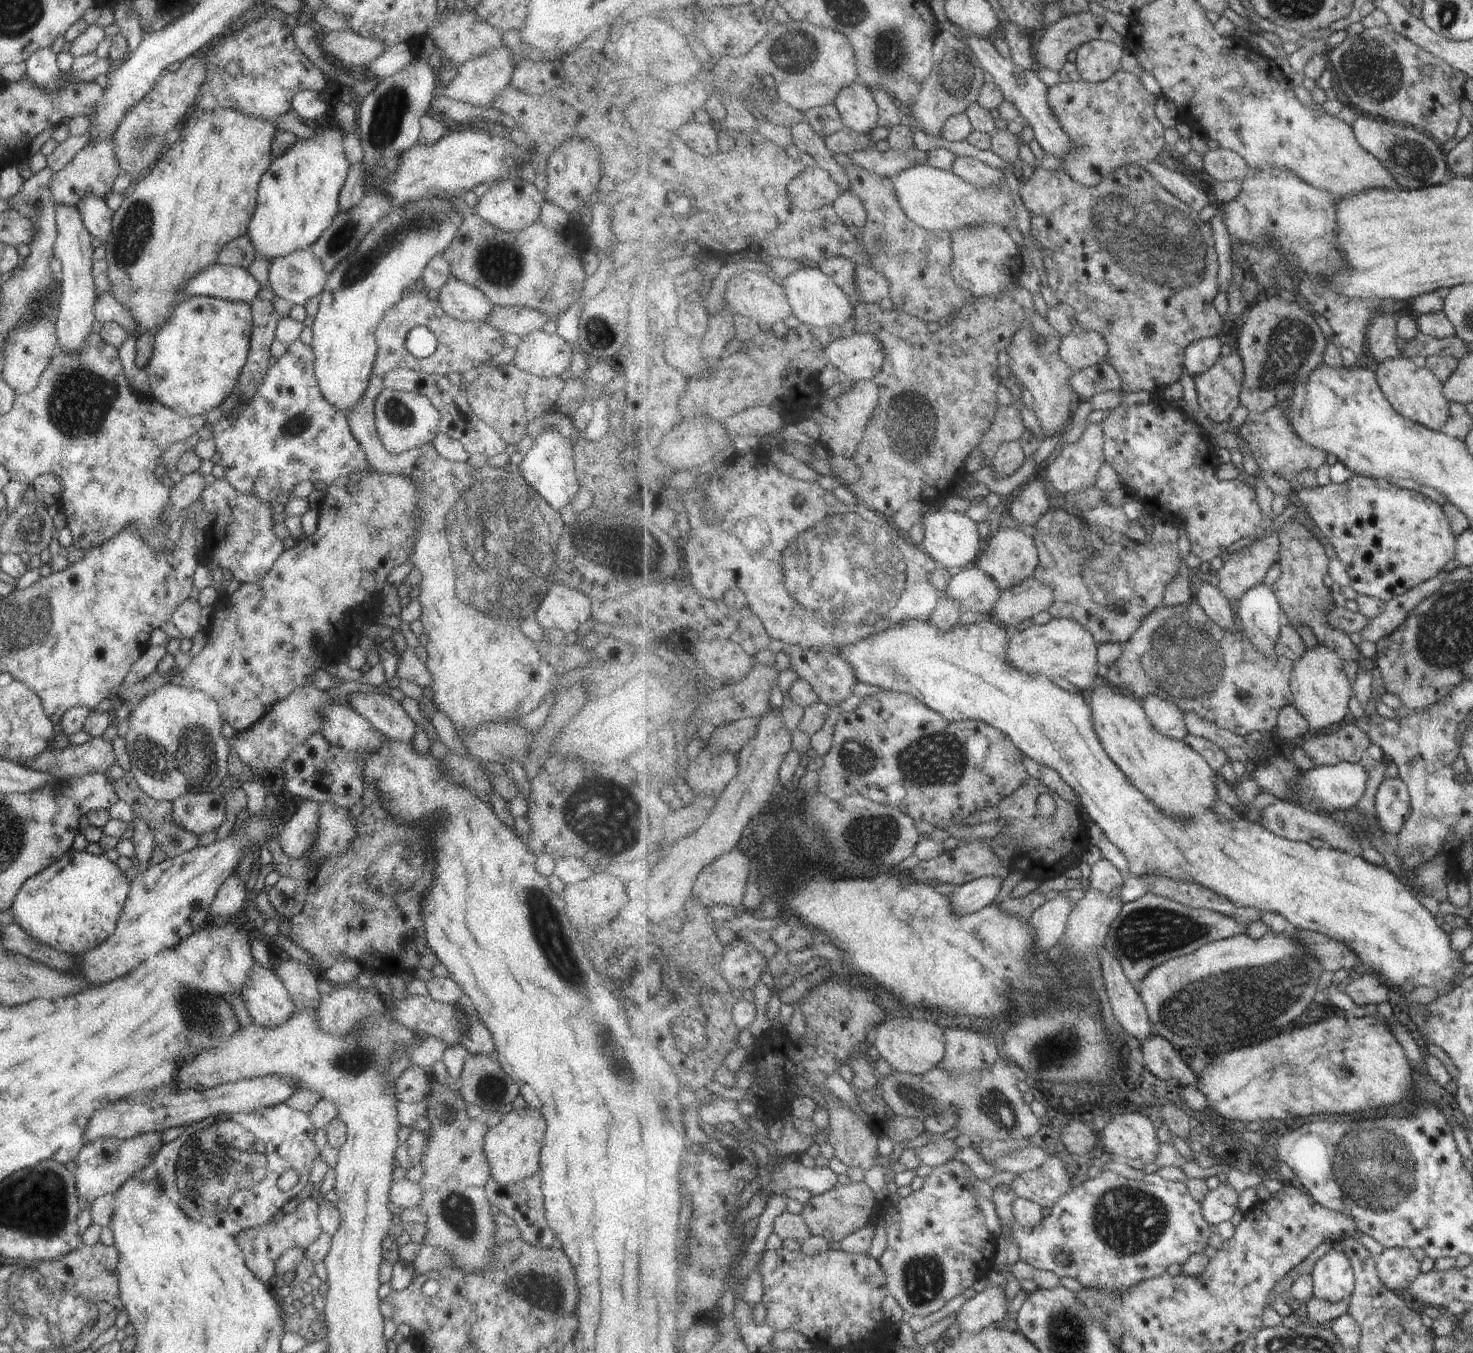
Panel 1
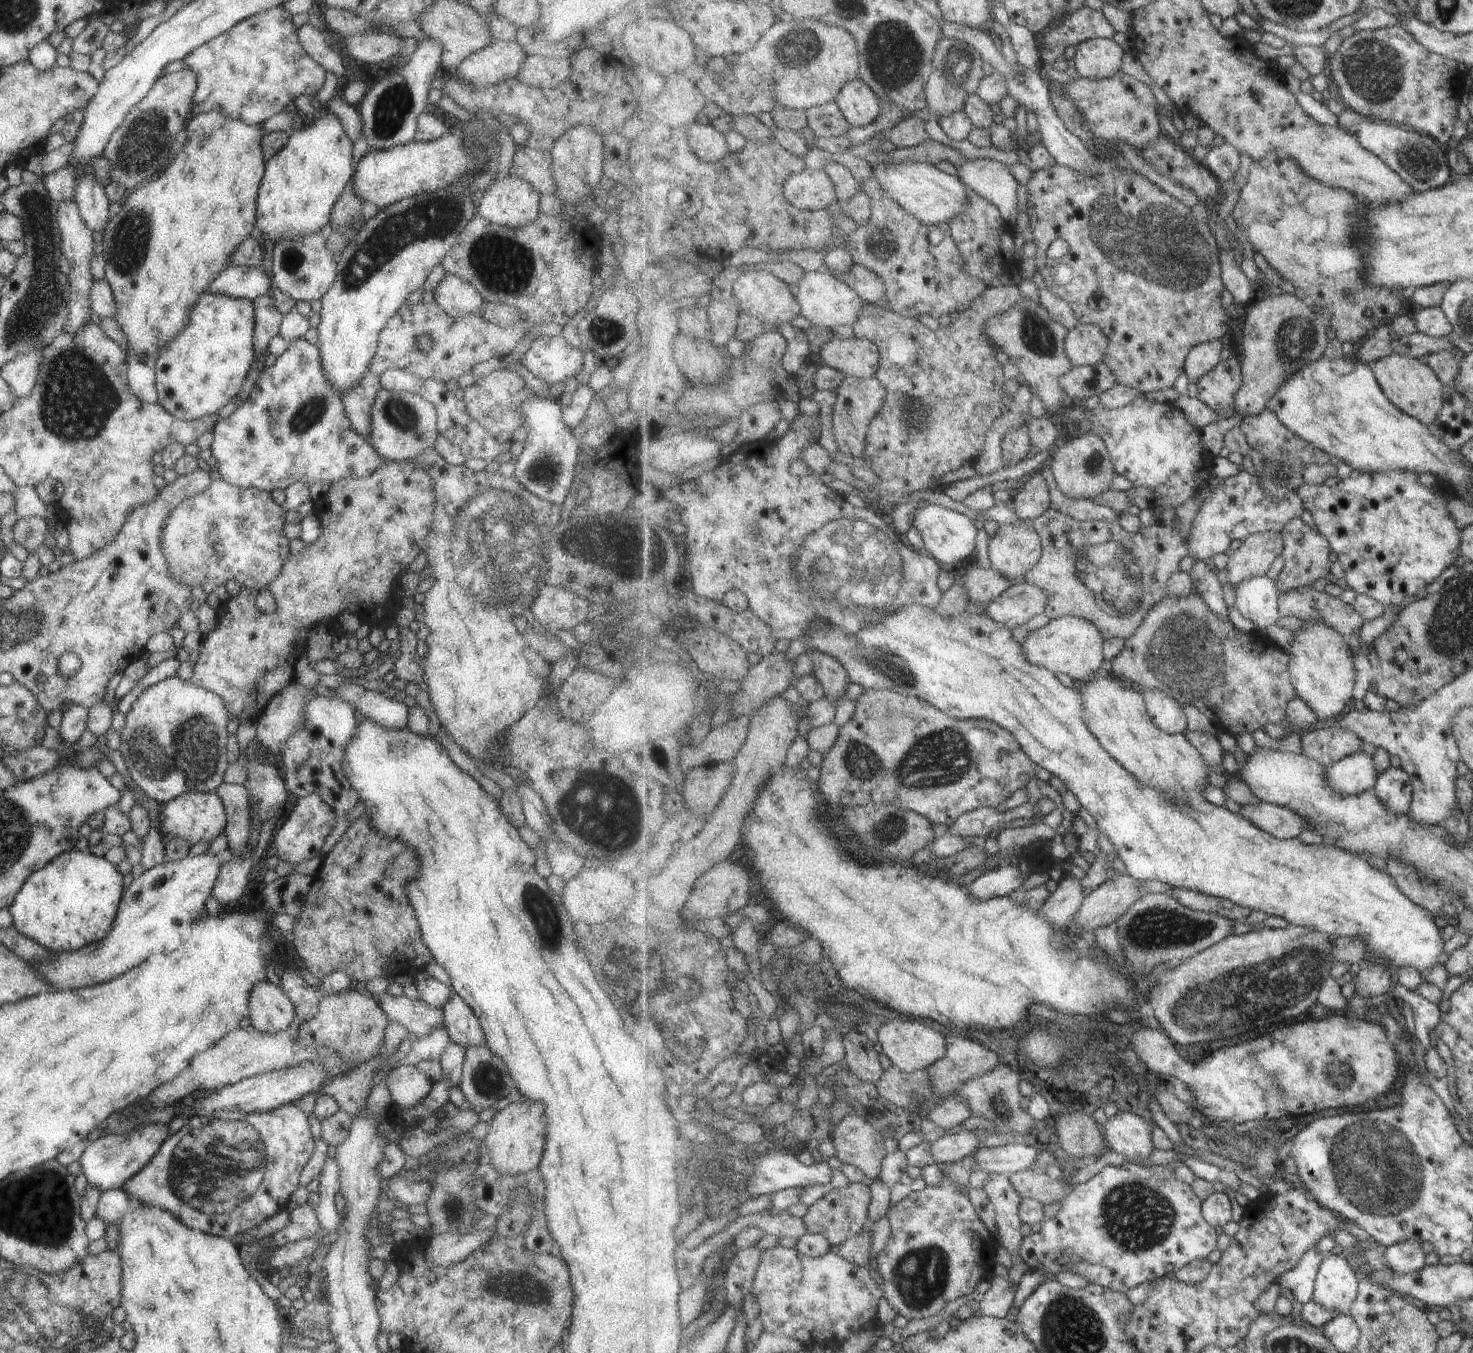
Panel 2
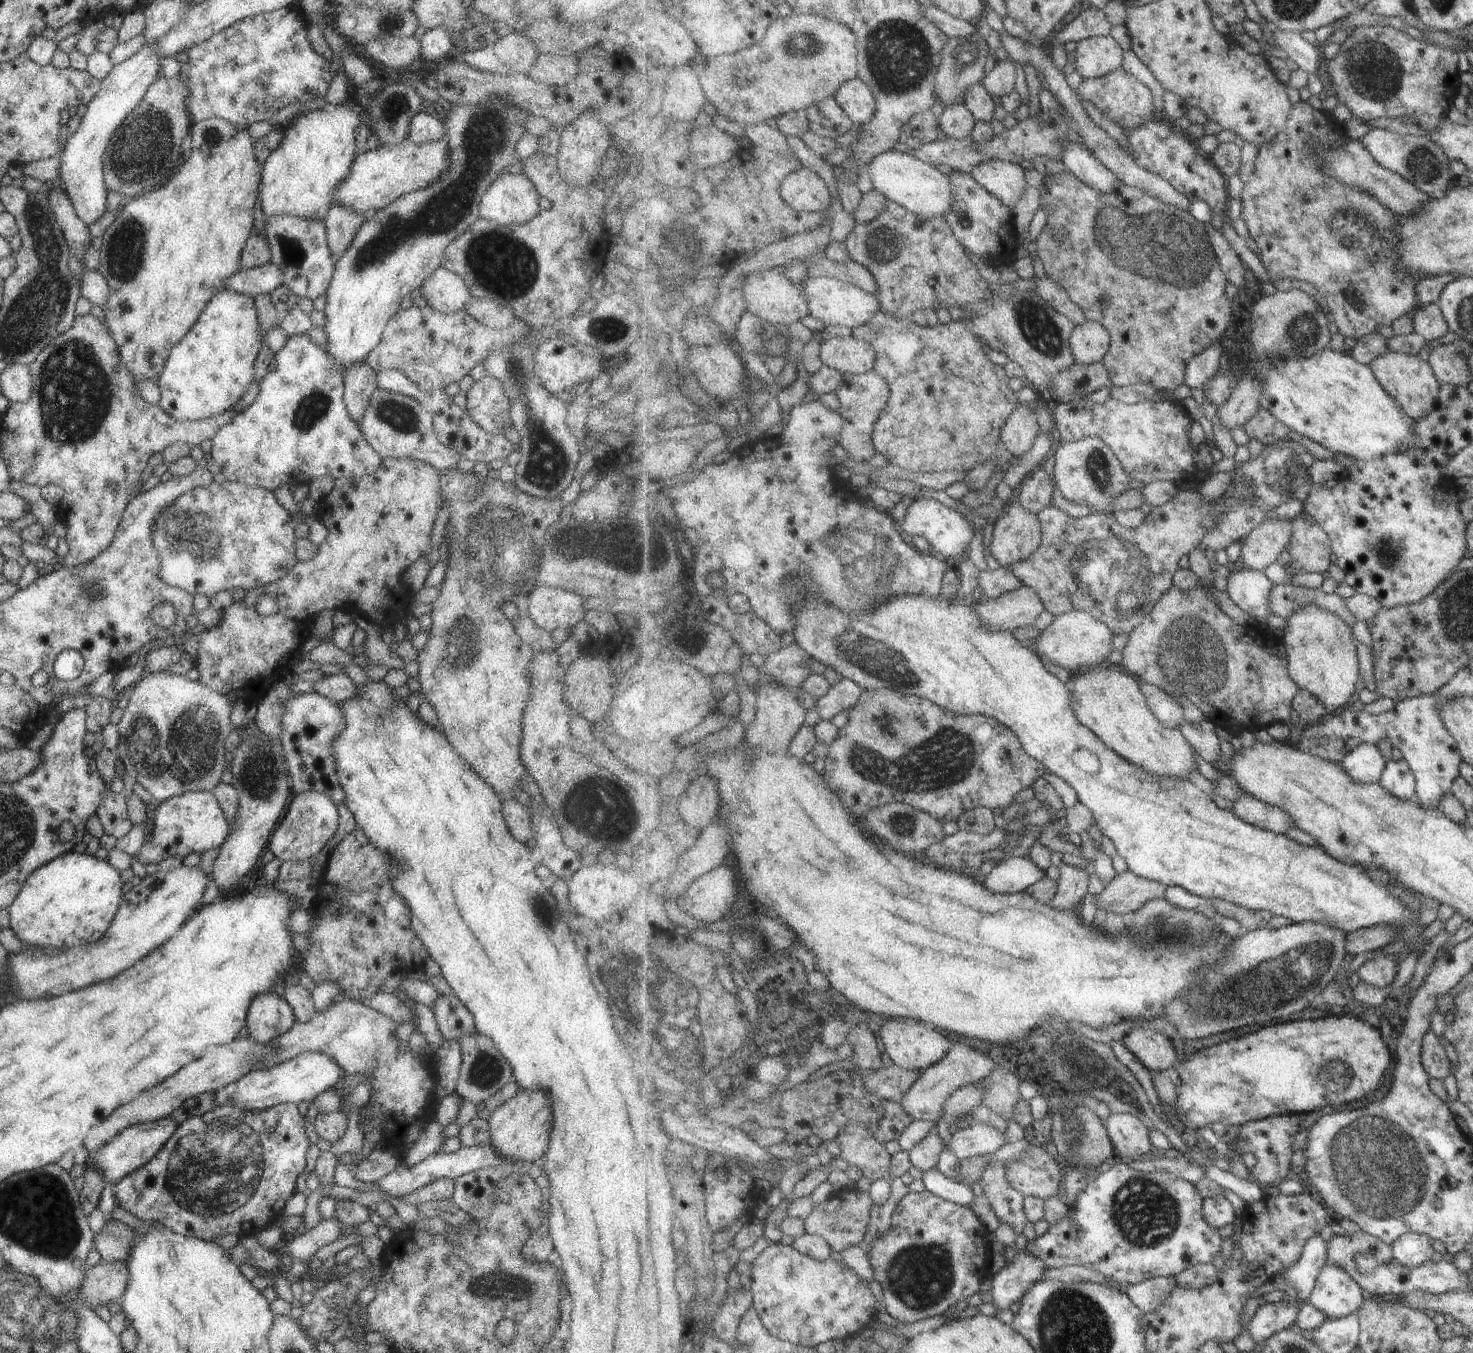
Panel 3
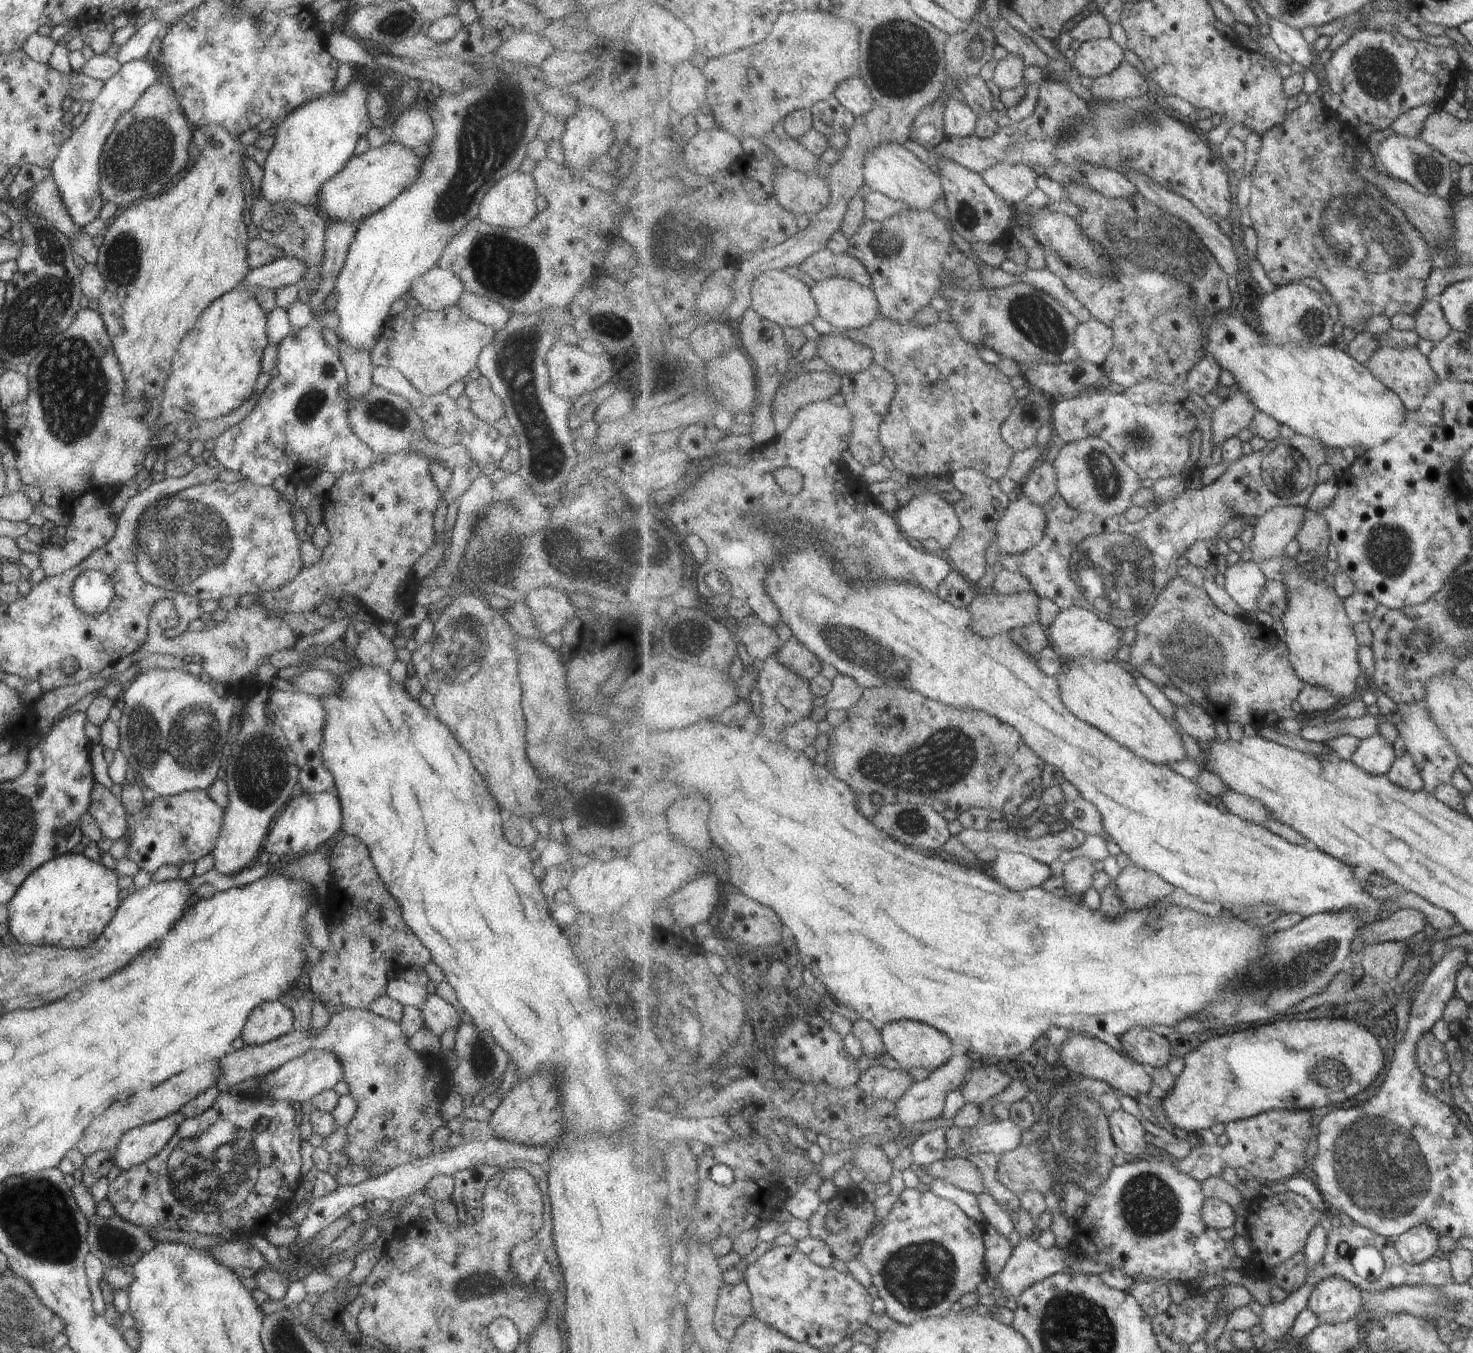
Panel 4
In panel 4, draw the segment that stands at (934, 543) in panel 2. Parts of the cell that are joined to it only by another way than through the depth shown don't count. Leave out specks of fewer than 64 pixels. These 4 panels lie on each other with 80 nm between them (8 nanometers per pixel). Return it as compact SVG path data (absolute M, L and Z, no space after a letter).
M921 493L896 511L901 528L918 541L936 540L945 554L959 542L964 526L959 513L949 501L934 493Z

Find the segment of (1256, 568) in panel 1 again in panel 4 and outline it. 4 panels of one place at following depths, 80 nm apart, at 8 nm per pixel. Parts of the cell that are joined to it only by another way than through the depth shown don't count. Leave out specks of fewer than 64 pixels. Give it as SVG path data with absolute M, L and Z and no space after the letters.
M1282 506L1262 517L1248 545L1253 561L1261 564L1264 560L1284 557L1286 548L1304 527L1308 510L1304 506Z

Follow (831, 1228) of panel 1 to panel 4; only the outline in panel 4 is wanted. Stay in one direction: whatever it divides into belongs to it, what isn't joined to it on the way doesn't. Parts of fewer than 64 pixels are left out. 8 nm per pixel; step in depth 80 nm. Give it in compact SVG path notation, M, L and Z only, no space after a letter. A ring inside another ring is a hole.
M850 1188L843 1192L838 1192L837 1196L830 1202L824 1202L820 1211L816 1212L810 1220L812 1236L828 1242L833 1252L846 1264L863 1255L864 1242L868 1240L870 1232L875 1228L876 1208L873 1202L868 1200L868 1197L869 1195L859 1188ZM836 1209L846 1212L846 1216L848 1216L848 1230L844 1230L844 1234L834 1234L828 1228L828 1216L832 1212L836 1212Z

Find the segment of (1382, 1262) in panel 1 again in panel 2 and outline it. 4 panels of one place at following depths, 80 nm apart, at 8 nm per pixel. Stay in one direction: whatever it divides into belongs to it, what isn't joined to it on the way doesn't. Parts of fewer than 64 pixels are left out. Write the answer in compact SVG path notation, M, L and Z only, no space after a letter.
M1404 1242L1396 1246L1387 1248L1387 1260L1390 1268L1398 1274L1398 1276L1408 1276L1408 1274L1416 1274L1420 1270L1427 1268L1426 1258L1429 1254L1424 1252L1423 1242Z

